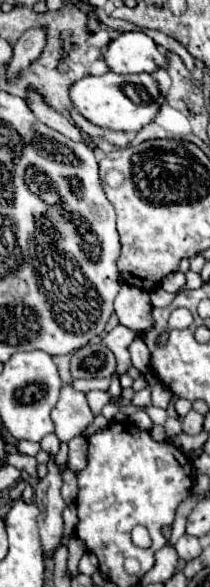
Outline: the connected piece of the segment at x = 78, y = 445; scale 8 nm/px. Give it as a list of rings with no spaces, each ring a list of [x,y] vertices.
[[[76,436],[68,443],[68,466],[75,473],[79,473],[87,465],[87,441]]]

